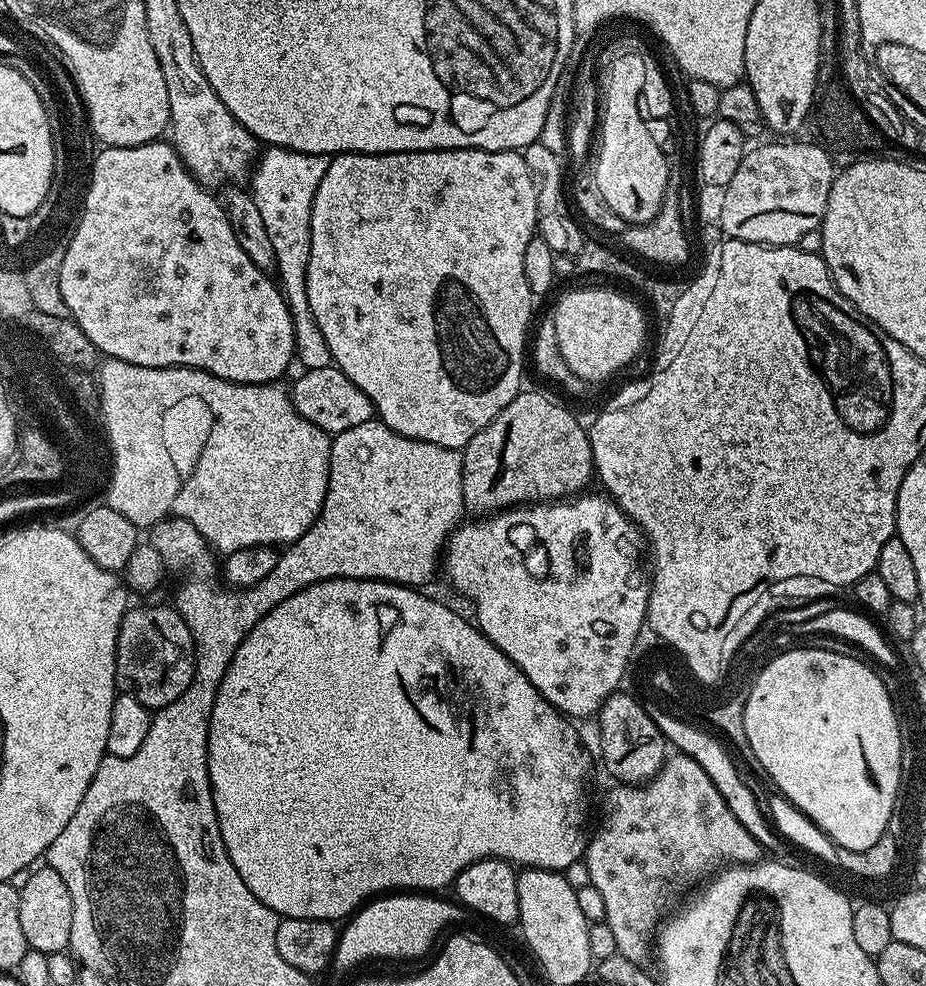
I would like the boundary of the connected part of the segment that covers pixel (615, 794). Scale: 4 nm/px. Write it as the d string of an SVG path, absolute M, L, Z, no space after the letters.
M672 755L643 786L616 786L608 800L604 825L596 833L591 833L582 861L582 868L588 871L587 883L593 884L598 894L602 894L606 905L604 922L614 932L618 953L637 962L644 962L647 956L649 959L654 937L665 915L664 899L668 896L668 884L703 881L725 866L757 863L762 855L758 841L734 818L705 770L693 758Z

